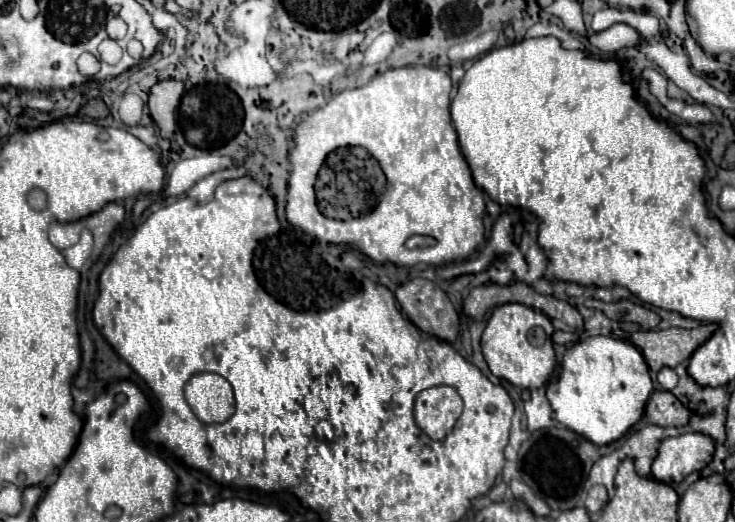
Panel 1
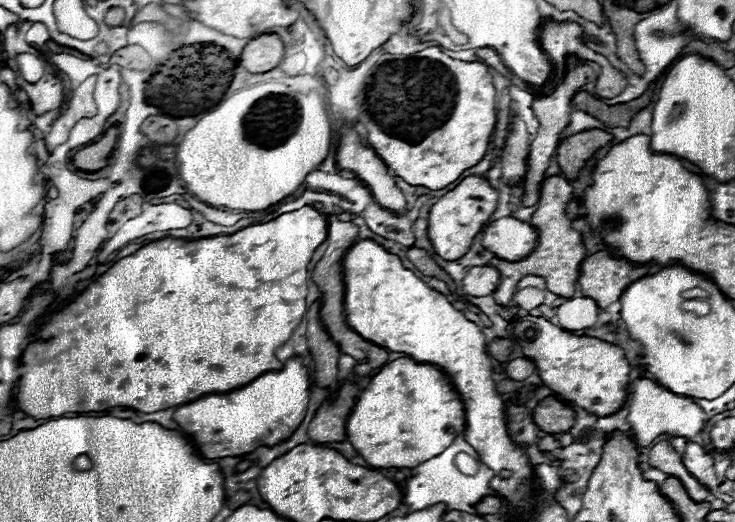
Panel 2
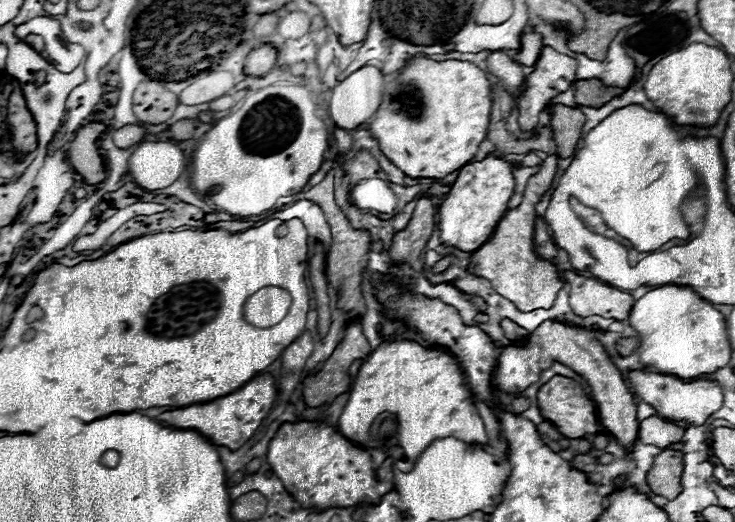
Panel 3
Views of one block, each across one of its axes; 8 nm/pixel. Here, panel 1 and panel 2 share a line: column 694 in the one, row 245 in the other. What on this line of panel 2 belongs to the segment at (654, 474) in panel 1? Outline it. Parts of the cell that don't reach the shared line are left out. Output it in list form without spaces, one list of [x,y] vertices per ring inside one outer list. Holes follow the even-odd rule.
[[[476,176],[462,180],[454,190],[450,190],[442,198],[438,198],[438,202],[432,206],[430,218],[428,218],[428,222],[430,222],[428,236],[432,240],[434,252],[446,260],[456,260],[456,258],[464,256],[470,250],[474,236],[488,224],[490,214],[496,208],[496,200],[498,200],[498,192],[494,188],[490,188],[490,184],[484,178],[476,178]]]

